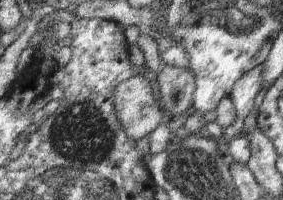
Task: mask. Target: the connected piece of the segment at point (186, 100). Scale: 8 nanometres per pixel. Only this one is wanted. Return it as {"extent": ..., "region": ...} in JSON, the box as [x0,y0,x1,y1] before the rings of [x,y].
{"extent":[150,64,196,117],"region":[[[166,64],[161,72],[150,76],[159,84],[159,94],[167,117],[192,111],[196,82],[191,70]]]}

